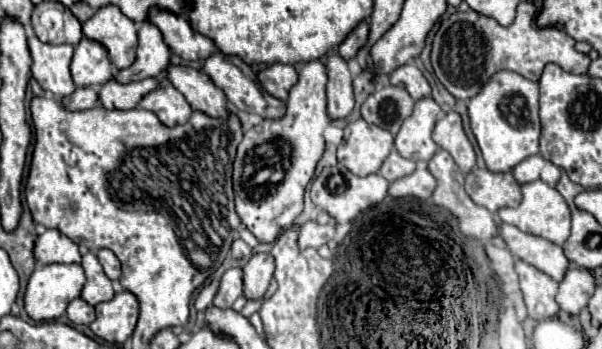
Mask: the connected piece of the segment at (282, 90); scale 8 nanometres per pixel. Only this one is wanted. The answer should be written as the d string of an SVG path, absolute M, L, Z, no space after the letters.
M276 62L276 64L268 66L266 70L262 70L258 74L258 80L262 82L264 90L268 90L272 96L286 100L290 88L298 82L298 72L292 64Z

